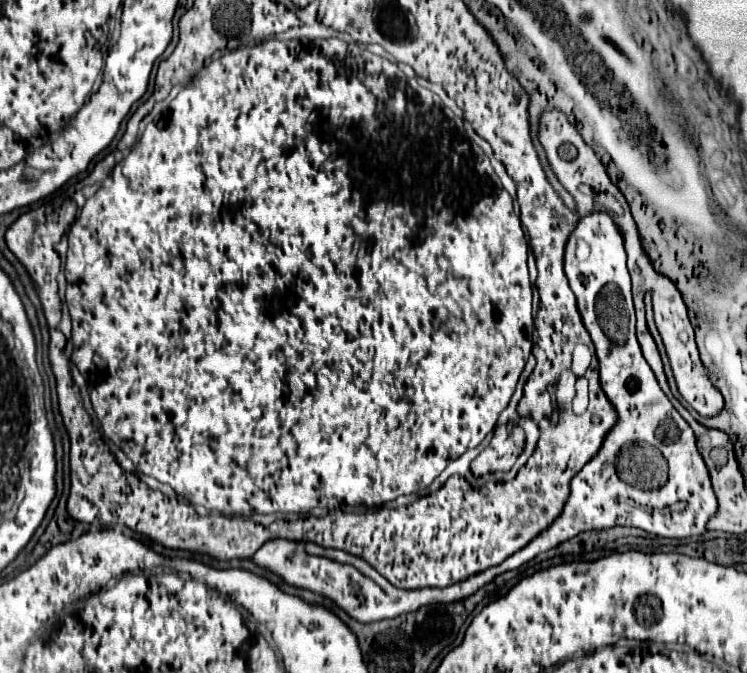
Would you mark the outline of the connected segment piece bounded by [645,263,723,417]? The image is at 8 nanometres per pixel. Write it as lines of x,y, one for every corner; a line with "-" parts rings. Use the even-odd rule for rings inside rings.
651,263
645,265
647,267
647,289
653,291
653,311
655,311
655,325
661,333
661,339
665,343
665,349
667,349
667,357
671,361
671,369
673,369
673,375
675,375
675,381
677,381
677,387
679,387
679,393
683,395
683,399
703,417
711,417
715,415
717,411
721,411
723,407
723,397
721,393
711,385
709,377
707,377
707,371
699,359
699,353
697,353
697,345
695,345
695,337
693,337
693,327
689,323
689,317
687,317
687,307
681,299
681,293
677,291
677,287
663,275
657,275
657,287
651,287
651,273
653,267

